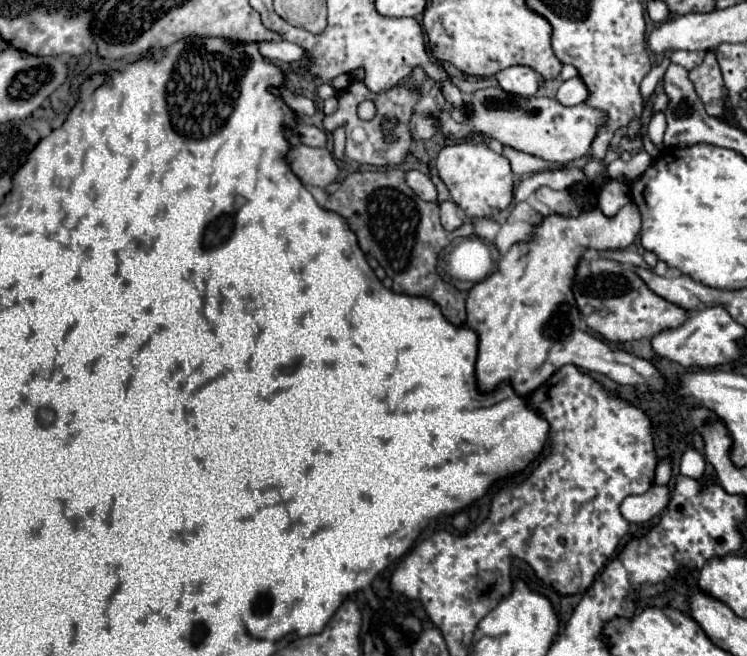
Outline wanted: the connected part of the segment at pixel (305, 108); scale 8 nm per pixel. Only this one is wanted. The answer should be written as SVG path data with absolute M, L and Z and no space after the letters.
M283 86L283 88L269 88L271 90L279 90L279 94L284 102L295 110L298 116L313 116L316 113L316 106L314 102L308 98L302 96L292 95L292 92L288 87Z

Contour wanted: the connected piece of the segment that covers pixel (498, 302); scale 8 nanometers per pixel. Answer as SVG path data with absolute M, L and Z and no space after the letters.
M629 202L615 214L615 218L607 218L599 206L591 206L591 210L583 210L583 214L577 216L565 216L565 214L549 214L541 220L541 224L533 224L535 234L527 242L517 242L509 248L507 254L501 256L497 272L487 276L485 280L477 282L469 290L467 298L467 326L473 328L479 336L479 356L477 356L477 380L479 388L483 392L493 390L503 380L509 380L513 388L527 396L535 388L539 388L555 370L559 370L565 364L575 364L589 372L599 372L615 380L617 384L627 386L645 386L653 392L665 390L665 378L657 370L655 364L651 364L645 358L633 356L625 350L611 350L603 340L587 334L581 330L581 314L575 306L575 296L571 290L571 282L575 280L575 266L579 264L583 250L615 250L615 248L627 248L633 244L641 230L641 214L639 208Z

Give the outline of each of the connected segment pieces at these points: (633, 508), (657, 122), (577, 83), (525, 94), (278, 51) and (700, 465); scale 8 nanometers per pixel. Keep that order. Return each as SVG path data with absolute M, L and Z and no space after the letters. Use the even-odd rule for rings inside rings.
M655 484L649 492L641 496L627 496L621 504L621 514L629 522L643 524L649 522L655 514L659 514L667 504L669 504L669 488Z
M655 112L649 126L647 126L647 136L651 138L651 142L659 148L663 148L663 132L665 132L665 114L663 112Z
M579 76L565 80L557 90L557 100L565 106L581 104L587 100L587 86L583 86L583 80Z
M511 66L501 70L497 76L497 82L507 94L519 94L521 98L529 98L537 92L539 86L539 76L535 70L527 66Z
M281 40L281 42L259 42L259 50L265 58L279 60L279 62L299 62L299 60L309 58L307 50L303 50L297 44L285 42L285 40Z
M687 448L683 458L681 458L681 466L679 466L681 474L687 476L687 478L695 478L695 480L701 480L705 476L705 458L703 454L699 454L697 450L693 448Z

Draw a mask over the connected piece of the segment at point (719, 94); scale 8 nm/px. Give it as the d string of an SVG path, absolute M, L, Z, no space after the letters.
M709 50L703 64L689 72L689 78L693 80L695 90L697 90L699 98L703 100L707 114L725 116L723 102L725 102L727 92L725 92L725 86L723 86L723 76L721 76L719 64L715 60L715 52Z

